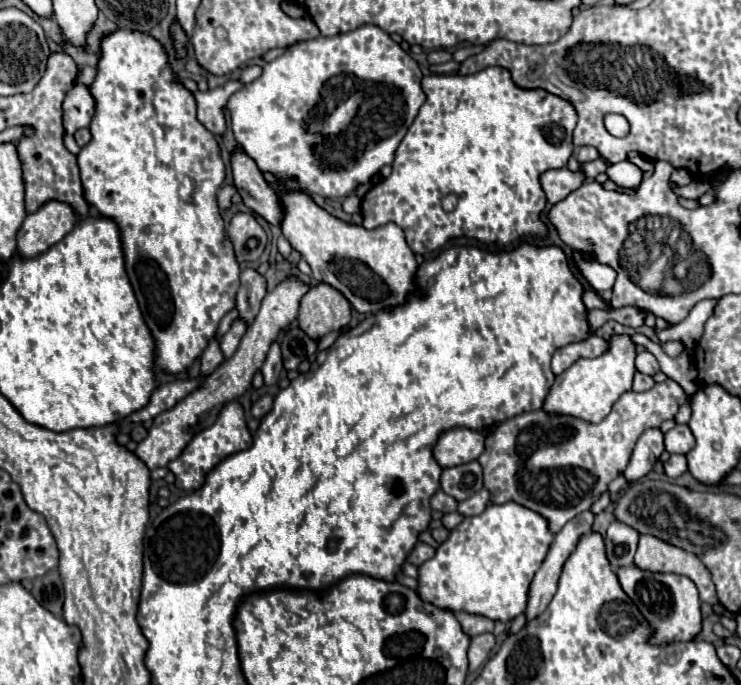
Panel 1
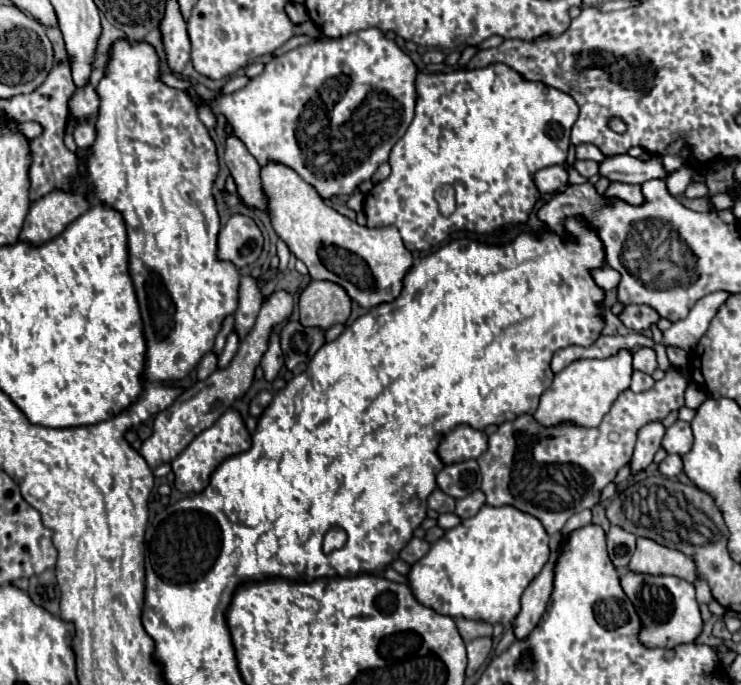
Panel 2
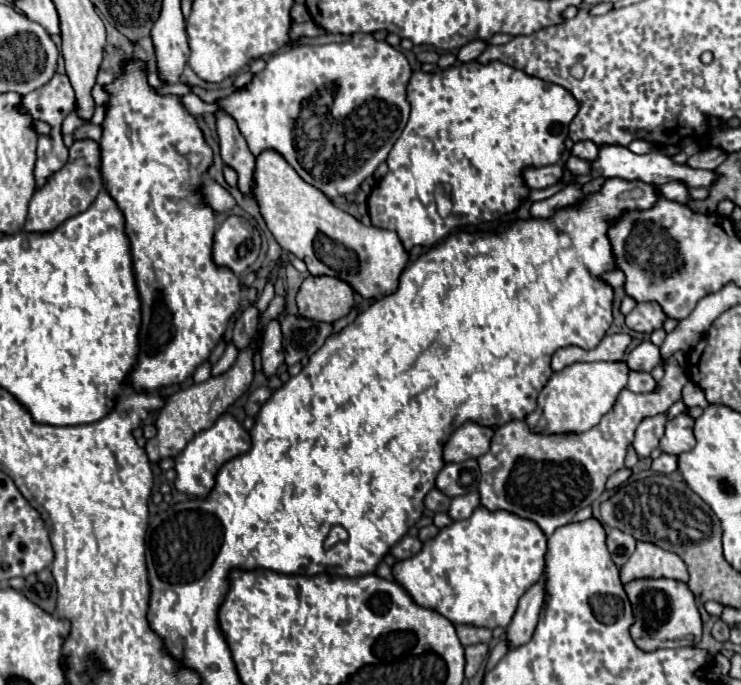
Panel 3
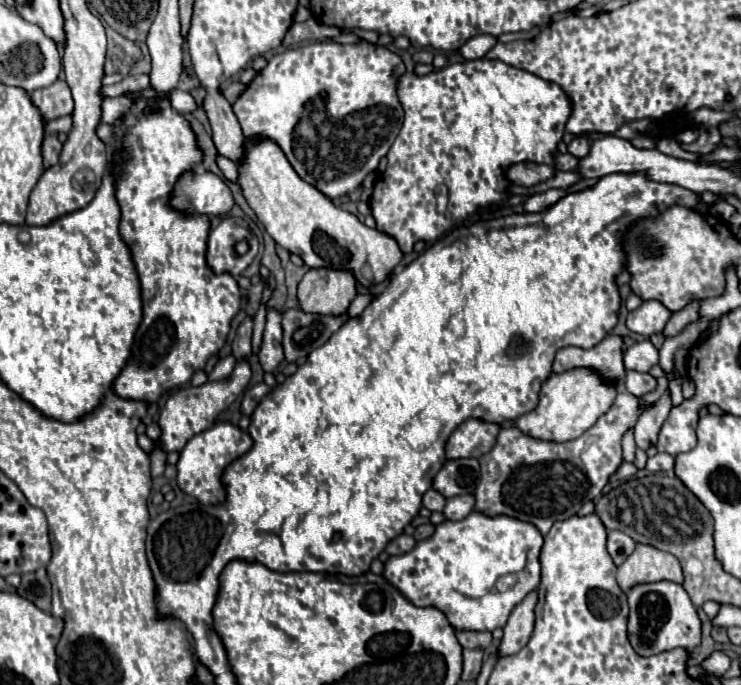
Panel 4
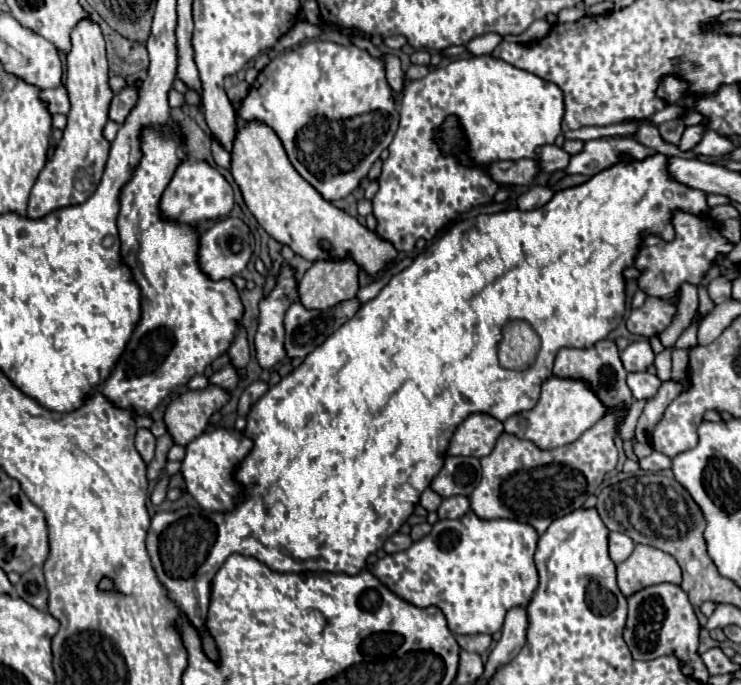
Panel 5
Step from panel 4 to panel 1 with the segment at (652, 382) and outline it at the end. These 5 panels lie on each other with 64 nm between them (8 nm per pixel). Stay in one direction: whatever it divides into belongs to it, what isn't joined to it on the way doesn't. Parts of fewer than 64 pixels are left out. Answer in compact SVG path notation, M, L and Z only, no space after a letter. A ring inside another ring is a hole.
M636 372L636 376L634 376L634 386L632 386L634 392L644 392L644 390L650 390L652 386L654 386L652 376L646 376L646 374Z

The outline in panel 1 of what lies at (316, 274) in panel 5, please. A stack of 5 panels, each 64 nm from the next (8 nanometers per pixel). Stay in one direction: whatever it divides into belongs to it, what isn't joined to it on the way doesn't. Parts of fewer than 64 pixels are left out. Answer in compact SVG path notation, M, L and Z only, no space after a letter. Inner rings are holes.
M312 286L300 300L298 324L310 338L320 338L350 322L350 302L332 286Z

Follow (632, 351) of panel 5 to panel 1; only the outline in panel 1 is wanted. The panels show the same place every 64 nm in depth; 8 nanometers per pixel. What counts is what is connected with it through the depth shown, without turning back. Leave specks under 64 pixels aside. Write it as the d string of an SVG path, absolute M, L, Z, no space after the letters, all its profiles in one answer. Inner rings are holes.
M642 350L642 352L636 354L636 370L642 372L642 374L650 374L652 376L652 374L656 374L660 370L660 366L658 366L656 358L648 350Z

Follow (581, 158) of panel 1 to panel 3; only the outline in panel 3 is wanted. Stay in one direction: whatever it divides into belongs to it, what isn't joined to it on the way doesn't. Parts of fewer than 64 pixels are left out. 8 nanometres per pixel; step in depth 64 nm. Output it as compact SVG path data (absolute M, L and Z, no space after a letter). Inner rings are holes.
M582 140L582 142L576 142L574 146L572 146L572 154L574 156L578 156L578 158L582 158L582 160L592 160L592 158L596 158L596 144L594 142L588 142L588 140Z

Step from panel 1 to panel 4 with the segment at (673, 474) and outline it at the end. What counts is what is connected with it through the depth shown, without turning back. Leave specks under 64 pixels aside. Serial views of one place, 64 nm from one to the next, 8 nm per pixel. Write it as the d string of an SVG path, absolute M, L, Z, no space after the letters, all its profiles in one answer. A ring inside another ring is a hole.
M656 454L646 462L648 472L660 472L660 470L672 470L672 468L674 468L674 458L670 454Z

